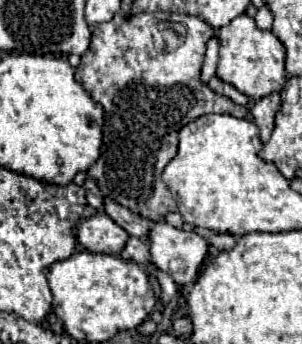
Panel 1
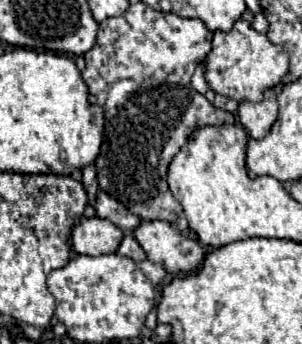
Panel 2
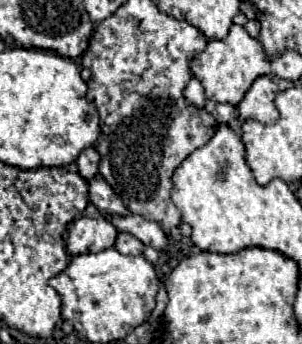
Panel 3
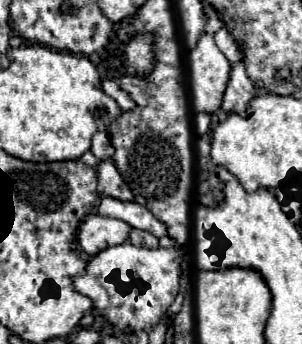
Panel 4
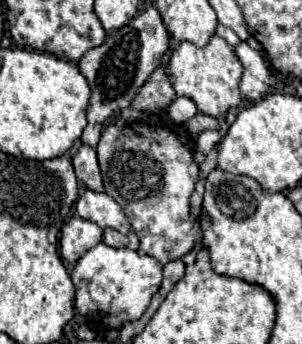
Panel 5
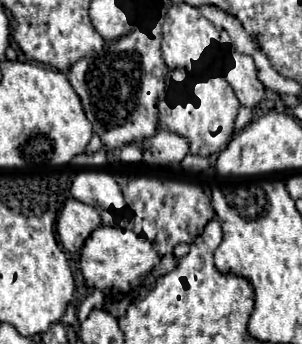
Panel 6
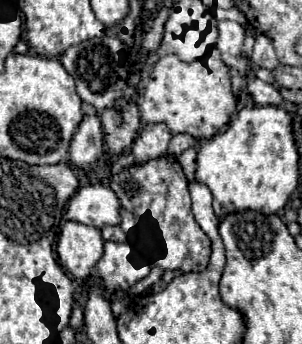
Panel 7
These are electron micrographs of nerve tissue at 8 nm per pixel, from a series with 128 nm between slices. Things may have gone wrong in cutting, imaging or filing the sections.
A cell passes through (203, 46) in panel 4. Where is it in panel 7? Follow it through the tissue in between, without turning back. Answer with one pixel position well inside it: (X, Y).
(197, 97)

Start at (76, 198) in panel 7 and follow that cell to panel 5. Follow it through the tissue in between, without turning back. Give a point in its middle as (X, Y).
(101, 208)

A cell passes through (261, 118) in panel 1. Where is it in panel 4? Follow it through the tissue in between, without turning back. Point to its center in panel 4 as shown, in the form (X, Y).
(242, 90)

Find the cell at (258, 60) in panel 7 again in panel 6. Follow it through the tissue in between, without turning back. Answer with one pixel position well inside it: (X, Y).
(271, 80)

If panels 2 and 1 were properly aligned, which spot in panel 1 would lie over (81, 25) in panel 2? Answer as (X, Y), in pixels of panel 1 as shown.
(79, 27)

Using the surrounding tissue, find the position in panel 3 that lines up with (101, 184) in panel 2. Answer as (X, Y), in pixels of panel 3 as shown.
(101, 182)

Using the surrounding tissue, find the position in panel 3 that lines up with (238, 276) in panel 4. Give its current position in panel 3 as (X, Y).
(253, 274)

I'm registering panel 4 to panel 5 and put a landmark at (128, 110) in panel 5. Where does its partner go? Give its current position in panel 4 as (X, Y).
(147, 108)

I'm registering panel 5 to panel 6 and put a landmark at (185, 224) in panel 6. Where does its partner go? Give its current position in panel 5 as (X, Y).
(188, 247)

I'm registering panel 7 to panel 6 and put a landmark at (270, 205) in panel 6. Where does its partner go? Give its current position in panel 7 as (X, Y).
(270, 230)

